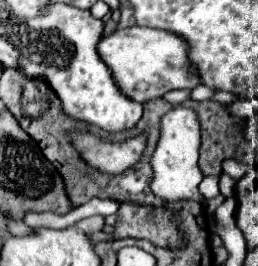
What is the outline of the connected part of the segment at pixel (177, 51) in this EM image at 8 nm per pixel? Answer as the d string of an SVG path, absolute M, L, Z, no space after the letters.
M142 26L116 30L112 36L100 40L98 52L100 58L110 66L120 90L140 104L164 96L170 90L192 90L200 86L196 72L192 72L192 60L188 60L188 44L184 44L184 40L180 40L174 32L162 32Z

